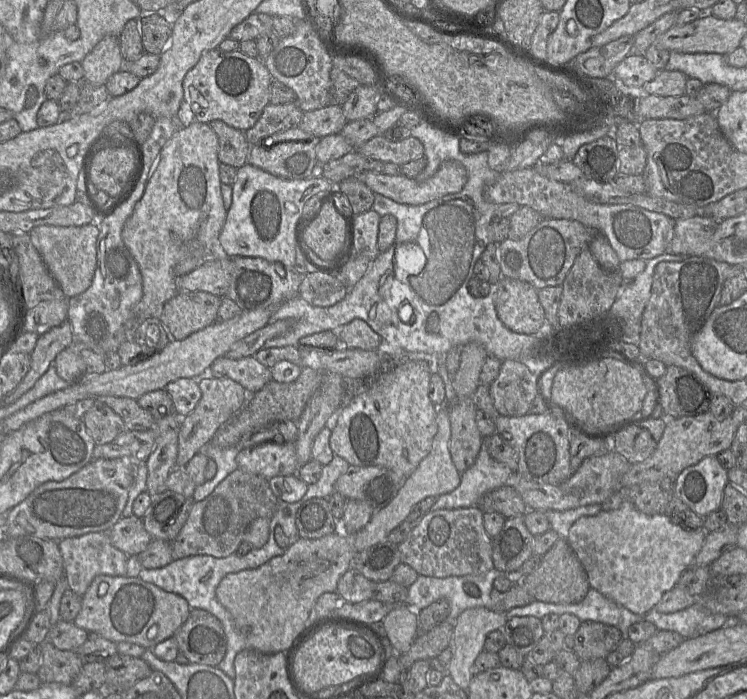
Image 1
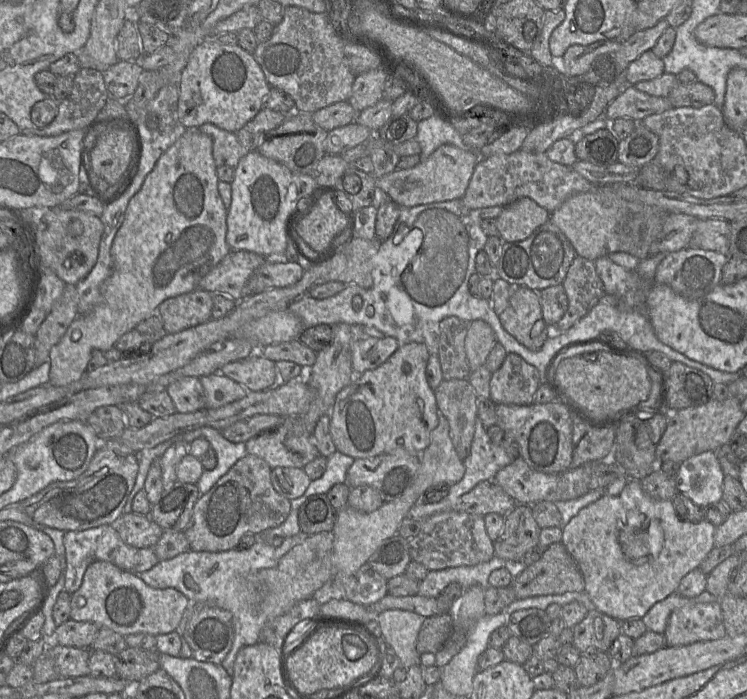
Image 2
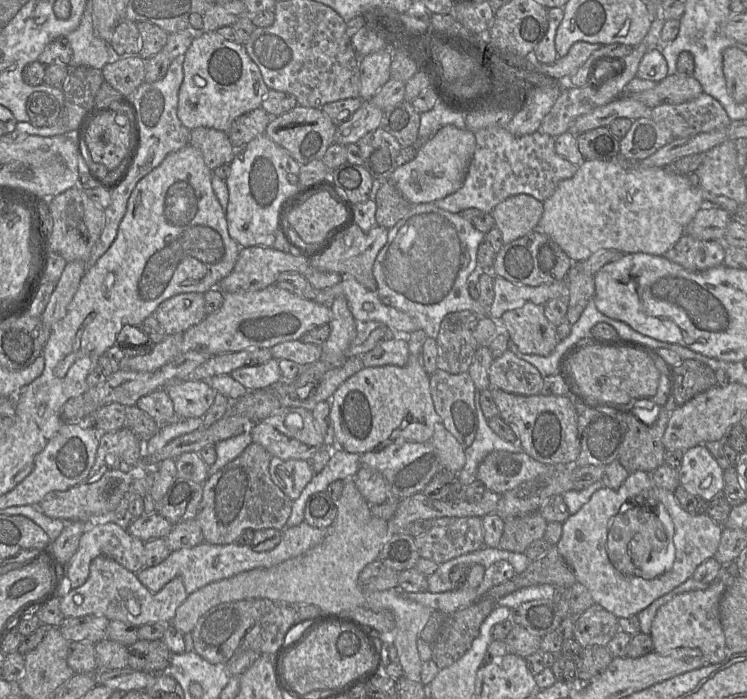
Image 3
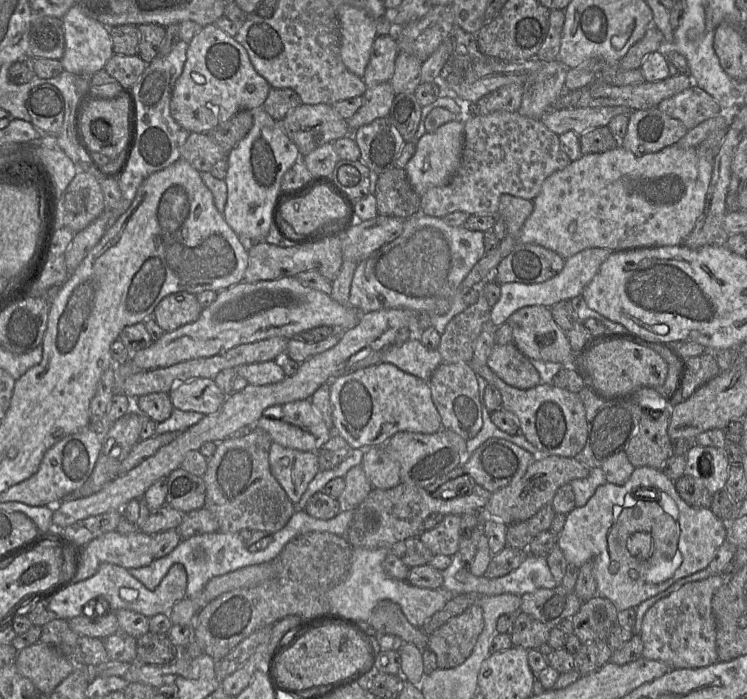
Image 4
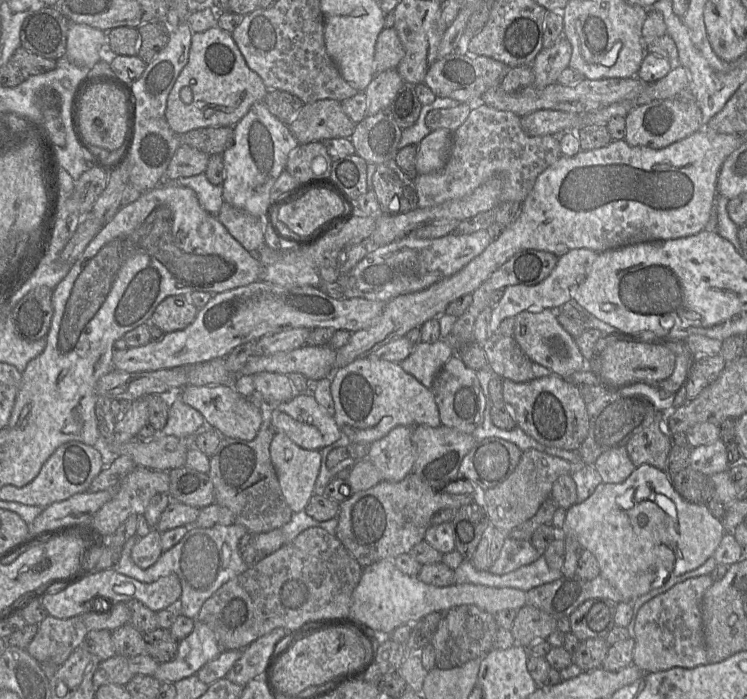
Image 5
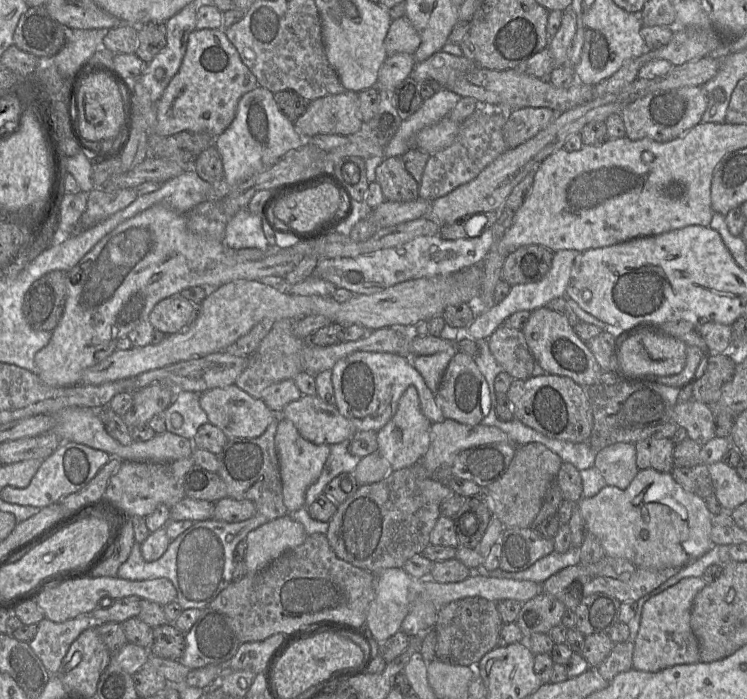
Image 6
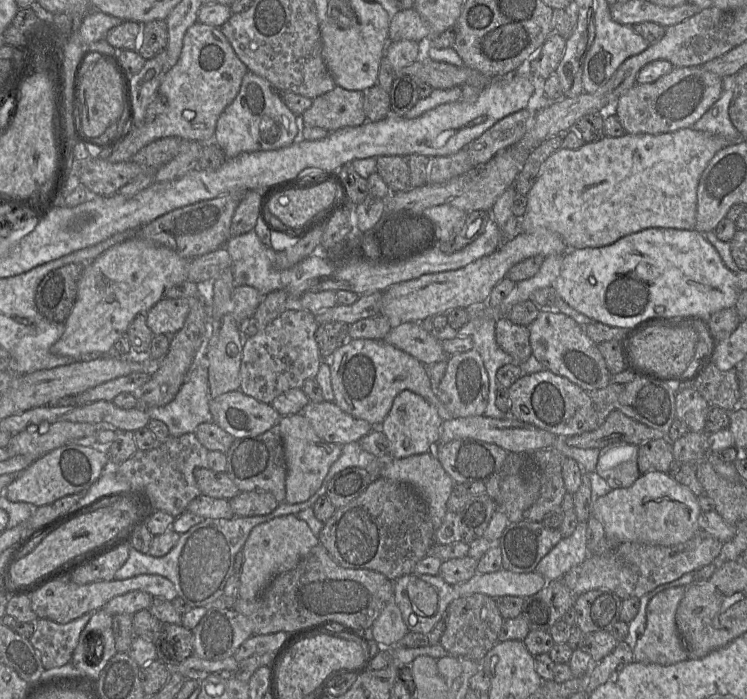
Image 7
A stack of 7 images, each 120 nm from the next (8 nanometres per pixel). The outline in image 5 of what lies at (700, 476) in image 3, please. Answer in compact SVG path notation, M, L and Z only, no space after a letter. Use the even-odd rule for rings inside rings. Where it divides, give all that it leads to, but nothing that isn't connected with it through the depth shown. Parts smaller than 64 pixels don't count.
M718 440L709 445L692 448L689 467L709 477L728 470L726 445Z

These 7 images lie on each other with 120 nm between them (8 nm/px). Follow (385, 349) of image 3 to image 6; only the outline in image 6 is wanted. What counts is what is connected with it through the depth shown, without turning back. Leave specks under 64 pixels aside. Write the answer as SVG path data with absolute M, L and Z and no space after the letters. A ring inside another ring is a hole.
M447 350L433 355L412 356L411 363L421 374L428 388L436 393L442 382L444 373L456 354L456 350Z

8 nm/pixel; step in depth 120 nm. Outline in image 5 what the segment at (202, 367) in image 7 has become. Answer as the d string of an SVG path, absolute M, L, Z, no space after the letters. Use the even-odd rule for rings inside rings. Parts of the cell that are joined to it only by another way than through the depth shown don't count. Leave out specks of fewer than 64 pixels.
M179 393L169 398L168 420L158 435L171 435L186 438L207 426L203 415L184 403Z

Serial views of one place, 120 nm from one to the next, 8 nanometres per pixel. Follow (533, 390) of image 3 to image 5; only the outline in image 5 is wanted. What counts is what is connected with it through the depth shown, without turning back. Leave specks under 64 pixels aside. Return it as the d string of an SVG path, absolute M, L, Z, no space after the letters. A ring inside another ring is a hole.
M494 333L484 343L483 348L489 367L502 379L525 383L536 378L533 362L522 351L514 337Z

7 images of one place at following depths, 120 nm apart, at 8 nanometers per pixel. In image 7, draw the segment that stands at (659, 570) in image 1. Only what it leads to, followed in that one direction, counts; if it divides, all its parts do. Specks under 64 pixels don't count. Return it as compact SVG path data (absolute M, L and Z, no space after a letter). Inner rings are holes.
M649 471L641 474L628 488L612 489L592 502L591 516L595 517L610 540L621 543L641 542L673 546L692 539L700 531L698 518L702 510L697 496L669 473Z

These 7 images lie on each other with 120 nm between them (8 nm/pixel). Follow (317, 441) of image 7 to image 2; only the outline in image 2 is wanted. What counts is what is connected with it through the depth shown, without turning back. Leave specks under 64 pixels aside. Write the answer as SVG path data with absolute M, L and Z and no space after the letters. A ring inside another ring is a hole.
M296 467L273 468L270 480L274 489L288 500L302 496L311 482L303 468Z

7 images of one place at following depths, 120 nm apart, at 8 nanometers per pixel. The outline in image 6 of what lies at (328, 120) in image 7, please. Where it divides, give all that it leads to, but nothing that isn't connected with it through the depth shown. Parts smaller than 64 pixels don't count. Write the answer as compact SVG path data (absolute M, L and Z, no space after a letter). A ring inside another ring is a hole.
M346 91L309 102L294 126L304 139L319 134L354 136L363 126L358 93Z

